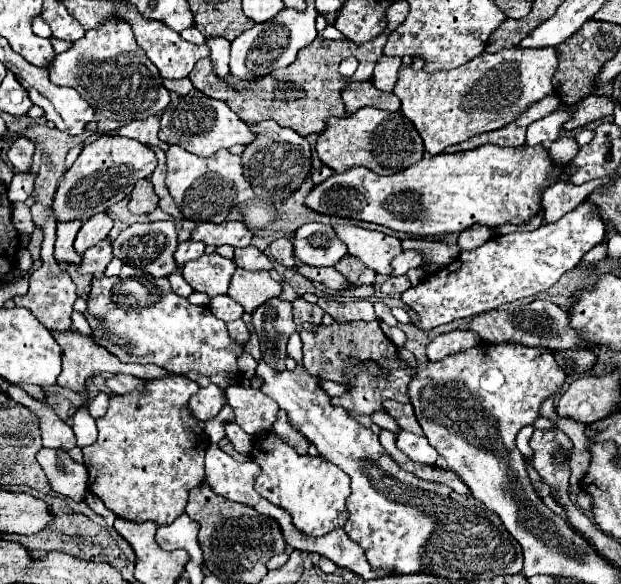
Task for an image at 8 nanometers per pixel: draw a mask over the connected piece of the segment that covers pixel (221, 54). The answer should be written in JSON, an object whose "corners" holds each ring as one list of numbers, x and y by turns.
{"corners":[[210,37,206,39,206,44,210,47,210,59,216,65,216,73,224,77,229,73,230,43,221,37]]}

